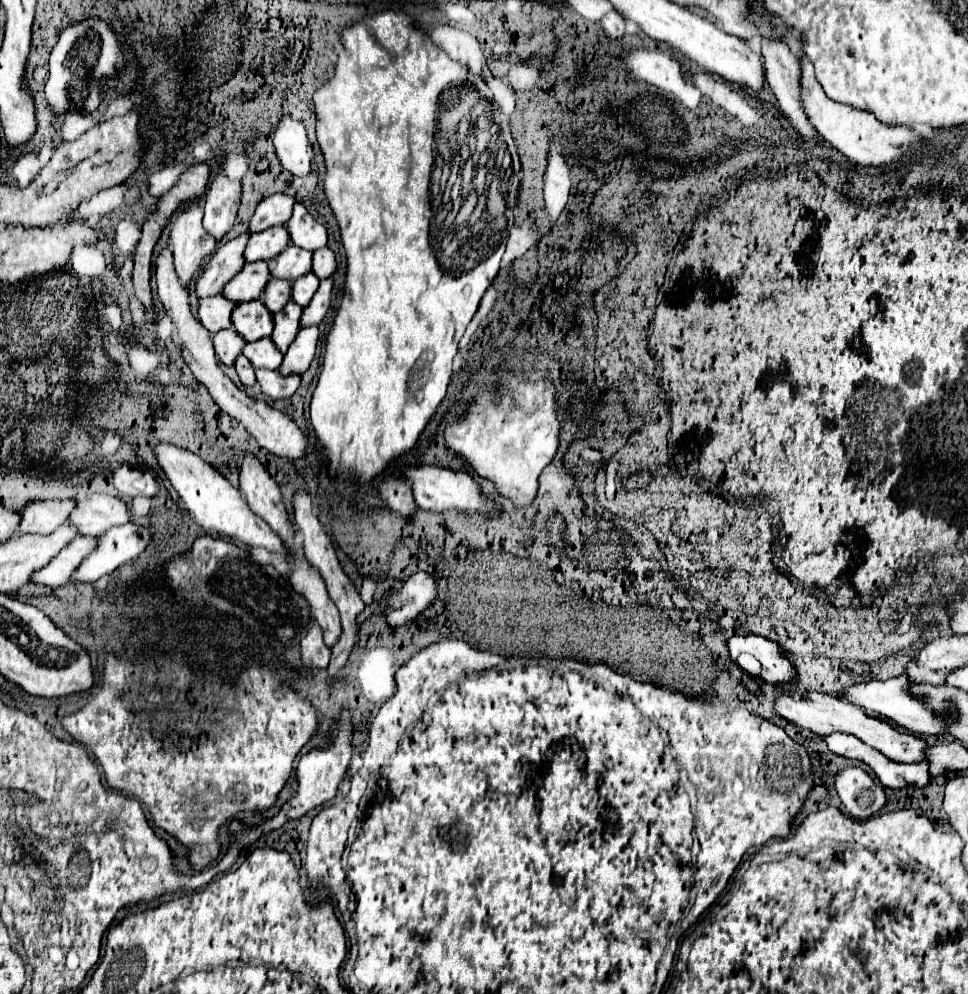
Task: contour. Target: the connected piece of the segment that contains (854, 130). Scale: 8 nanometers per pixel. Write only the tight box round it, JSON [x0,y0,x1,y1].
[800,57,924,165]

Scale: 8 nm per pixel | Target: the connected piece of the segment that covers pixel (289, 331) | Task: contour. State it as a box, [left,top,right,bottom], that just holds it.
[272,301,302,353]

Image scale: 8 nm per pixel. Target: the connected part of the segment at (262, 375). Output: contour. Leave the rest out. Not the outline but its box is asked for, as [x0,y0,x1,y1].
[256,369,300,399]

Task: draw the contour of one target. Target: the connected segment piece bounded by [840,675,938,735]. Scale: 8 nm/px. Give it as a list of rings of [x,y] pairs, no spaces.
[[[896,677],[896,679],[888,679],[888,681],[866,681],[866,683],[856,683],[852,687],[848,687],[844,693],[840,693],[840,697],[844,695],[844,699],[858,707],[864,709],[868,715],[874,715],[882,721],[894,723],[896,727],[914,733],[914,735],[938,735],[938,721],[934,721],[930,717],[930,713],[926,713],[926,705],[918,705],[918,701],[914,701],[910,697],[910,693],[906,693],[906,685],[910,685],[910,681],[906,681],[906,677]]]

